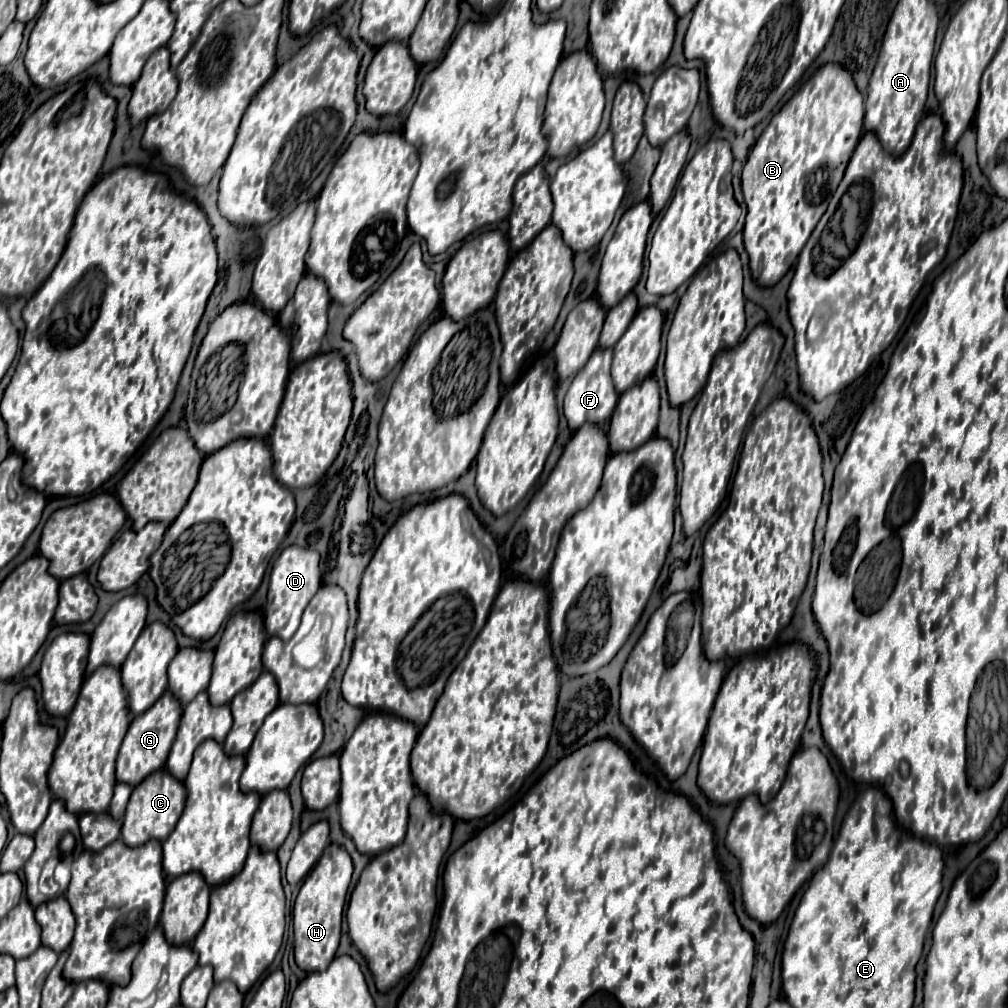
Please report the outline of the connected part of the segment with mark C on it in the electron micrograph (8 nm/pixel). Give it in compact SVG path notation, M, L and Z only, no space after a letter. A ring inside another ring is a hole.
M164 767L158 769L156 773L150 773L140 785L132 789L126 815L122 821L122 841L130 847L142 845L150 839L164 841L168 833L174 829L176 821L180 819L184 811L184 803L186 803L186 787L182 781L172 777Z

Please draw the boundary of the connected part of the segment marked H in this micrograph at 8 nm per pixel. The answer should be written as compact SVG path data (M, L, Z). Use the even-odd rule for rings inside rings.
M330 843L320 861L314 865L310 875L306 877L304 885L300 887L300 893L294 901L292 909L292 923L294 923L294 955L296 965L302 971L324 971L332 957L336 955L338 943L340 943L340 925L342 925L342 913L344 913L344 901L352 877L352 859L348 851L338 845Z

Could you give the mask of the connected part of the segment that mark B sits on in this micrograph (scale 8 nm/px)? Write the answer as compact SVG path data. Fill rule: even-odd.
M826 63L784 103L758 137L742 171L742 193L748 207L744 247L758 285L774 285L796 263L798 253L828 205L826 201L818 205L806 201L808 175L820 167L830 167L830 173L844 173L846 161L850 161L862 135L862 119L864 101L852 73L836 63Z

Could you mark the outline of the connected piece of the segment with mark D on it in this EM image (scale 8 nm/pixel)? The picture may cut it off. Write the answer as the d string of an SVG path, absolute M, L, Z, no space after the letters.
M300 545L286 547L280 553L280 557L274 561L270 571L270 587L264 607L266 633L270 637L278 635L280 639L288 641L300 625L304 605L308 605L308 601L312 599L312 595L320 585L322 585L322 573L320 573L320 555L316 553L316 549L308 549Z

